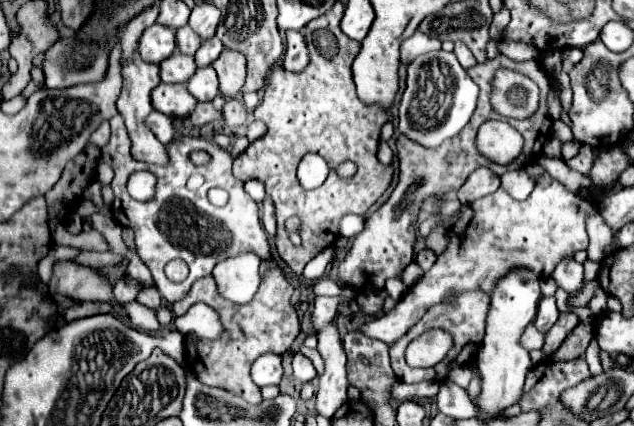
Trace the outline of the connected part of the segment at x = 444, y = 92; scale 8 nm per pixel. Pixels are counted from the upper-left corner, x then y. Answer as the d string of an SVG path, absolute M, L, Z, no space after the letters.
M443 49L429 51L425 55L415 57L407 67L407 89L401 97L399 105L399 131L403 135L409 135L409 139L419 141L425 147L437 147L443 139L451 139L457 135L471 119L477 103L479 87L473 83L473 79L467 75L467 71L459 65L455 53L447 53Z

